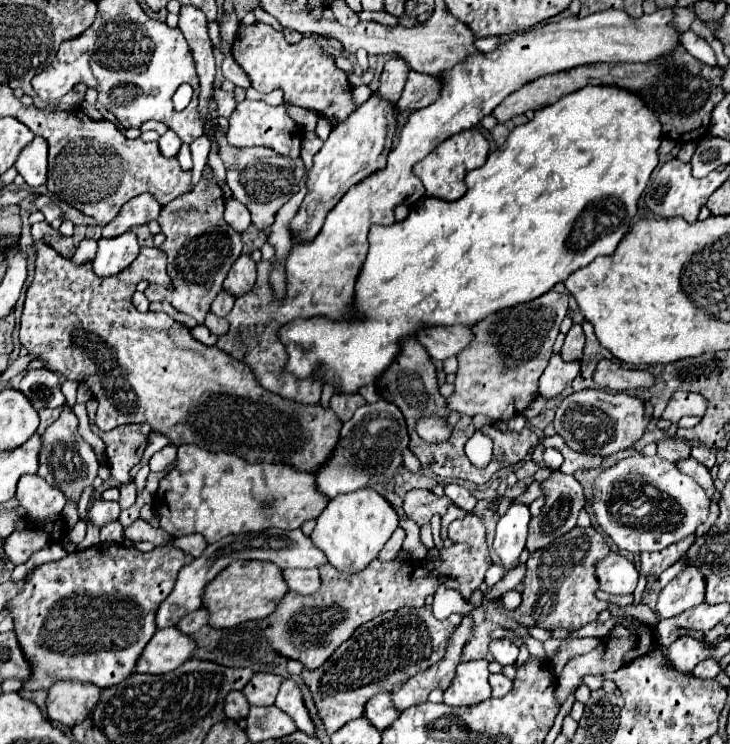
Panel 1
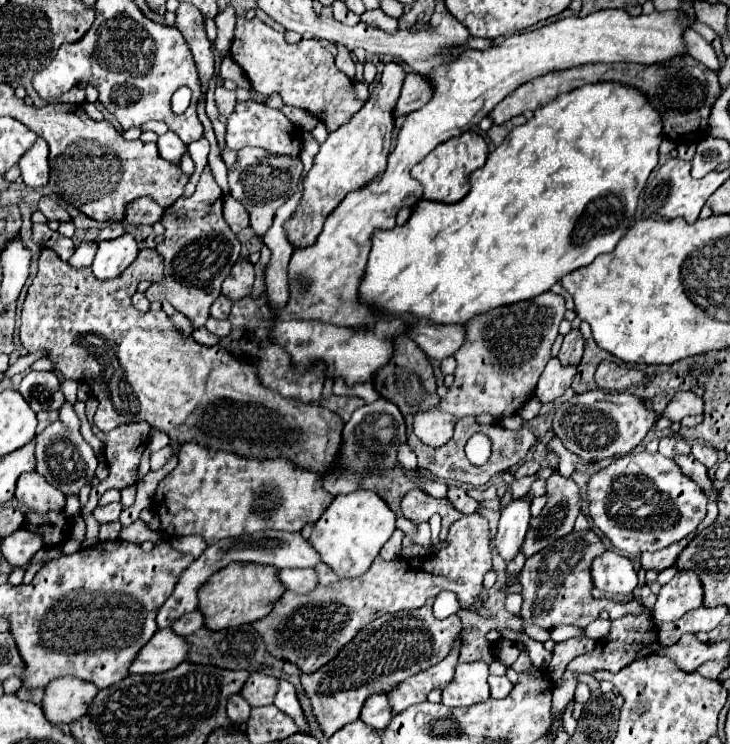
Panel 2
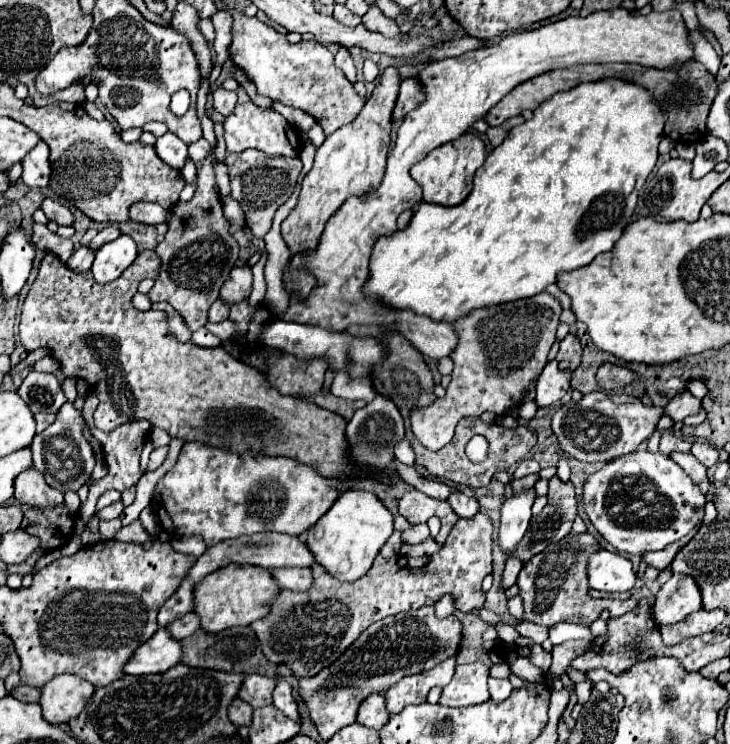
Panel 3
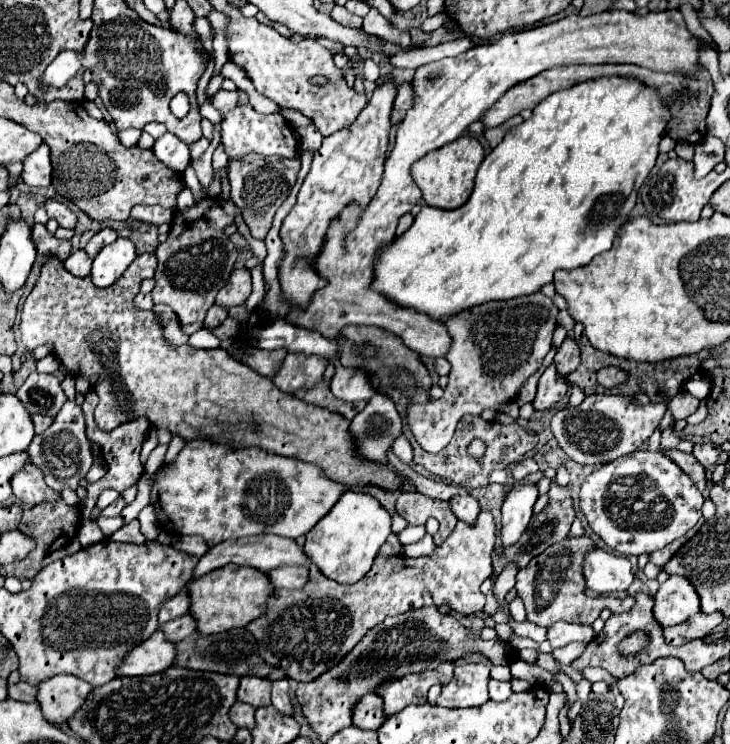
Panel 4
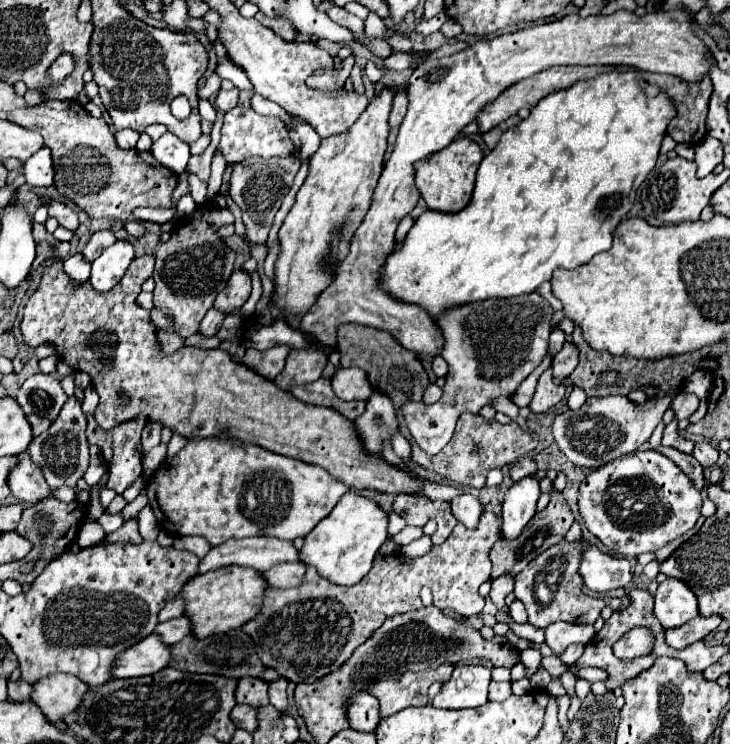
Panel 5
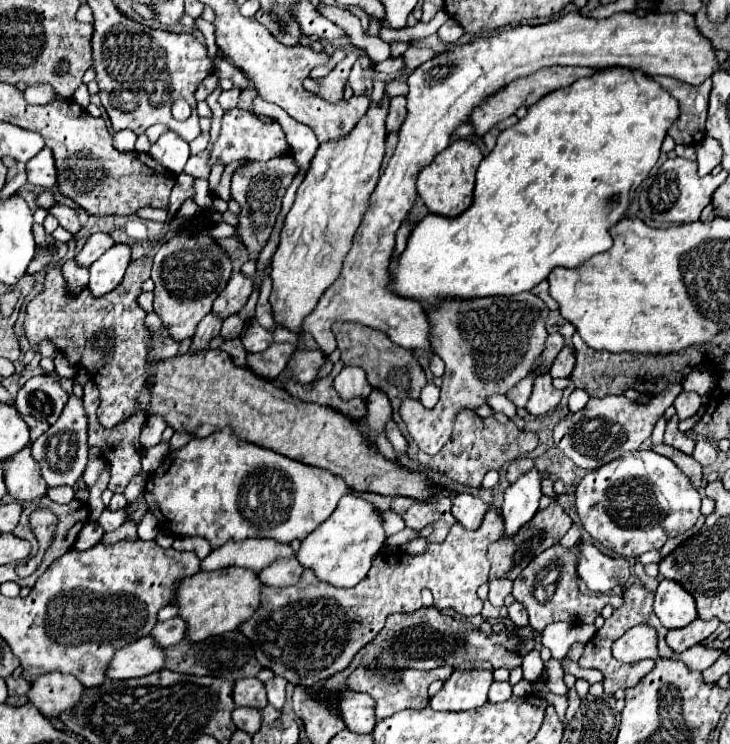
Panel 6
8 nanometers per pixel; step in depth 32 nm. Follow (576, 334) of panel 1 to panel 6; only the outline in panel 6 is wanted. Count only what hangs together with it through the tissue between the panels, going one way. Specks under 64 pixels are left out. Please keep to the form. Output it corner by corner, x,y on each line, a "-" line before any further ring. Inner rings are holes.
564,346
560,350
560,354
556,356
552,368
550,368
550,376
552,378
568,378
572,368
576,364
576,358
574,358
574,350
570,346

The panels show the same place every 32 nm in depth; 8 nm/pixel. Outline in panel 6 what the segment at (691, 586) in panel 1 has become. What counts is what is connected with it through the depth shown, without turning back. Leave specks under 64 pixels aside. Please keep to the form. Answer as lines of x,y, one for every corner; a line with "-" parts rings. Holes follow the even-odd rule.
662,580
656,590
654,614
660,618
664,628
682,628
696,620
696,602
680,584

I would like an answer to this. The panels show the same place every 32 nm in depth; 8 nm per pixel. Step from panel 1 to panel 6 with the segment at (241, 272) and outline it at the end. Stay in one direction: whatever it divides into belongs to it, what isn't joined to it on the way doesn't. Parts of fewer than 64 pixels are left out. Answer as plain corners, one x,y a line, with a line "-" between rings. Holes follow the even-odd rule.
234,272
232,278
230,278
230,282
228,282
228,286
214,300
214,306
212,306
214,316
218,316
220,320
226,320
228,316
238,314
244,308
244,304
248,302
250,294
252,294
252,282
250,282
250,278
246,278
240,272

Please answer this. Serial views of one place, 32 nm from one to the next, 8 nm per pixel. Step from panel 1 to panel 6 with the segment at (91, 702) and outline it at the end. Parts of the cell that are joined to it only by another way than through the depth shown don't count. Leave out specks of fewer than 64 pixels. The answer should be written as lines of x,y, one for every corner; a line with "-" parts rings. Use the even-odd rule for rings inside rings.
50,672
36,678
28,690
28,700
46,716
56,718
60,712
78,704
84,686
70,674

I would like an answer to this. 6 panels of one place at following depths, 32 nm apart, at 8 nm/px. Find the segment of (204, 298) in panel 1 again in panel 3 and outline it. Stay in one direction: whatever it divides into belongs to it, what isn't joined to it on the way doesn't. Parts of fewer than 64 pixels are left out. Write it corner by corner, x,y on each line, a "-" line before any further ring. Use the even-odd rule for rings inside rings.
210,151
202,168
198,170
198,190
188,204
176,204
170,210
166,240
156,248
160,258
160,272
154,288
150,290
152,302
168,302
186,322
188,330
196,332
206,324
208,308
218,298
224,280
230,276
232,266
238,260
238,244
228,232
230,222
224,218
220,196
214,192
214,168

